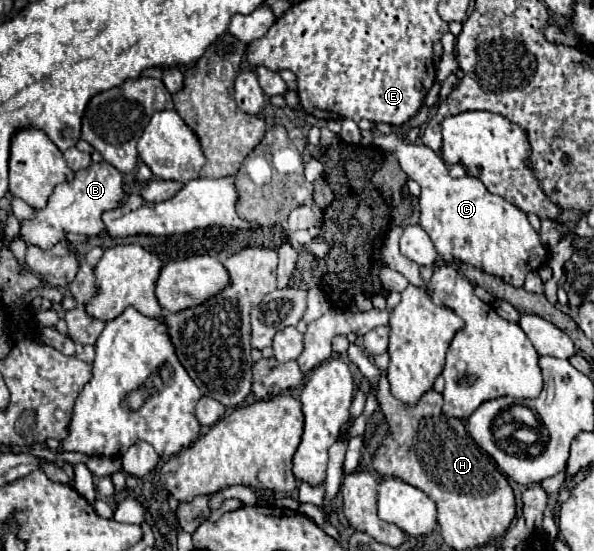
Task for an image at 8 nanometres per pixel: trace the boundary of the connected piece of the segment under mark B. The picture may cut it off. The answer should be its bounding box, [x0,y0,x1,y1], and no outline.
[21,162,125,248]

